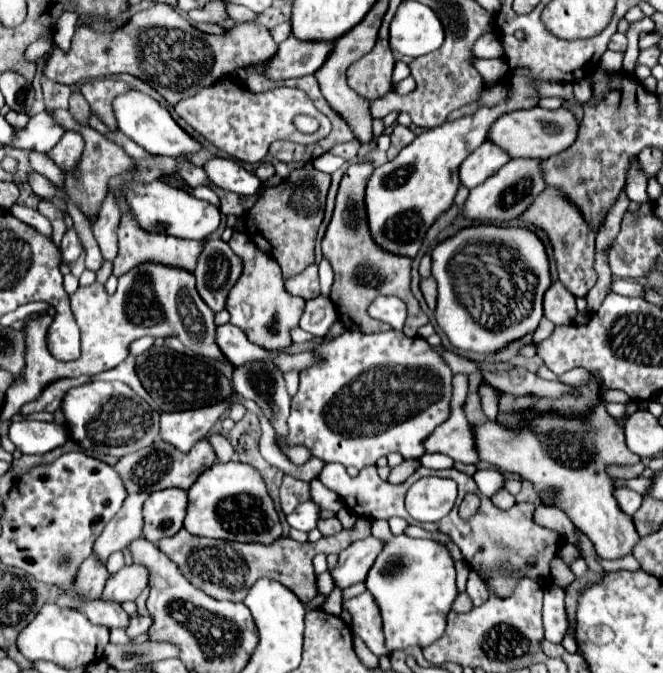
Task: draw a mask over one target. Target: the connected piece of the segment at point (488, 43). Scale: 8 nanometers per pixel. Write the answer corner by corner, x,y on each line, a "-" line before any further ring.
484,34
478,38
478,42
474,44
474,56
476,58
502,58
504,50
502,50
502,44
496,36
492,34

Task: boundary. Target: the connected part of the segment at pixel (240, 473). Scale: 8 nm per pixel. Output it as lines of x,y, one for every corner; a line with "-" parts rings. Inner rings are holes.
242,462
212,464
188,490
184,528
194,536
236,540
236,542
274,542
282,536
282,526
264,480
256,468

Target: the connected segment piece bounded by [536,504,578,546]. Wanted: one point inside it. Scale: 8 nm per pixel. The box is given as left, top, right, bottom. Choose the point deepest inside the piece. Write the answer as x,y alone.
550,516

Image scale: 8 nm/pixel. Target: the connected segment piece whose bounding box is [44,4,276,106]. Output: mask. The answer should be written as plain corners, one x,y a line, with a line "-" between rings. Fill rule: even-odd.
154,4
152,8
138,12
114,34
98,34
88,28
78,28
70,52
56,48
44,66
44,74
60,84
76,84
80,80
126,72
148,82
170,106
176,106
180,100
212,86
232,70
250,62
268,60
274,52
276,42
260,24
238,24
222,34
208,34
188,24
188,20
168,4

